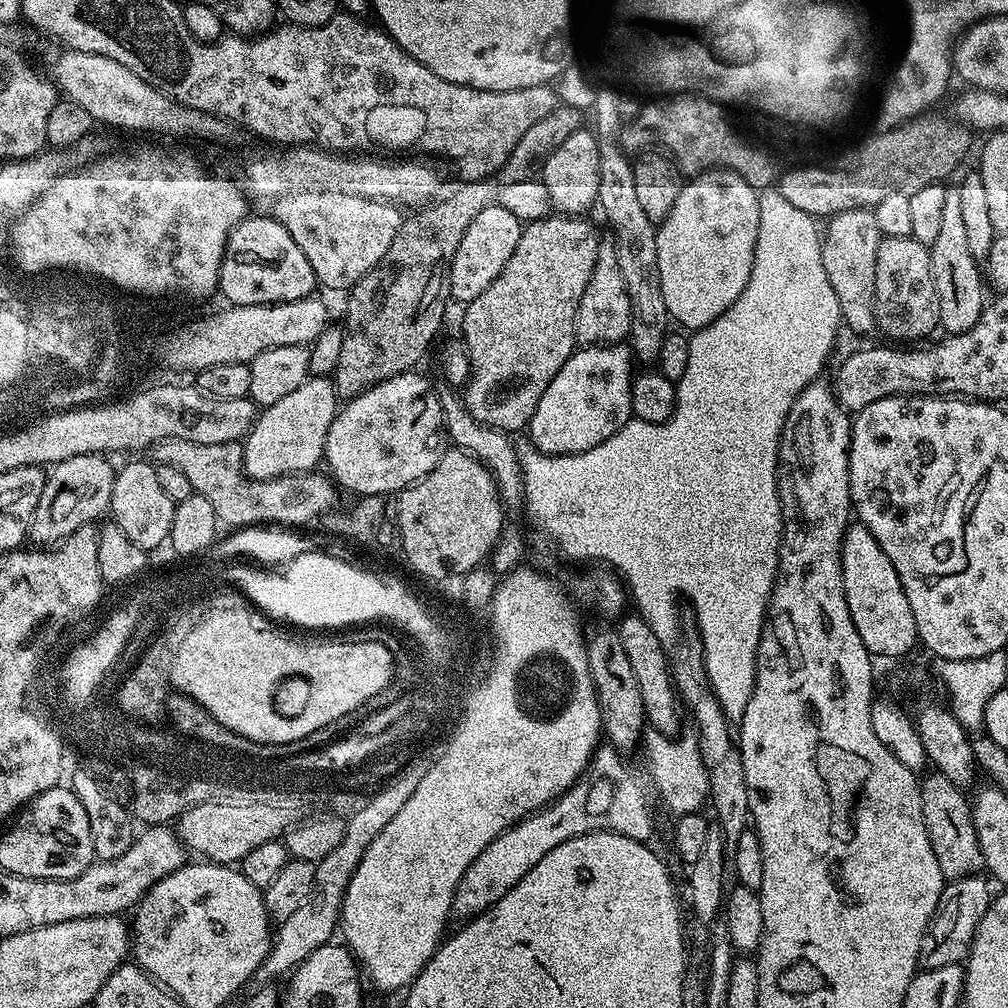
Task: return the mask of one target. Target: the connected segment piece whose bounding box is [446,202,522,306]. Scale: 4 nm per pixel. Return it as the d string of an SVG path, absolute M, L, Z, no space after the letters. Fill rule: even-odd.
M489 203L483 208L466 226L466 232L458 242L458 246L450 257L448 268L448 280L446 276L446 288L452 291L456 300L461 300L461 305L467 306L490 282L502 274L502 266L510 262L510 254L514 254L514 246L518 246L518 238L522 231L522 222L510 214L510 210L502 210L502 206L496 203ZM452 263L452 265L450 265Z

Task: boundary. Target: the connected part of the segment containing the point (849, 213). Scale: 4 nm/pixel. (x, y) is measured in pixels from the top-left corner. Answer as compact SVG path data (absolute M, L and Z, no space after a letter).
M867 208L846 210L831 217L827 224L828 229L823 229L820 245L822 266L826 270L826 278L830 278L830 286L834 286L843 323L852 332L873 331L876 328L874 266L882 239L875 211Z

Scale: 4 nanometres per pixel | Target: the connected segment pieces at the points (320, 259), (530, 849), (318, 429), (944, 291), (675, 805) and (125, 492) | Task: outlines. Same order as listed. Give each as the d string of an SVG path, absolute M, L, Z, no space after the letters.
M287 192L275 197L271 204L270 215L272 219L277 220L282 226L286 226L286 234L290 234L290 238L294 238L294 242L298 242L298 250L302 250L302 254L306 254L306 262L310 262L317 281L321 285L325 284L328 288L344 288L343 290L352 289L380 261L382 254L386 254L386 250L390 248L390 242L394 240L394 234L400 229L400 221L402 219L402 212L399 212L401 209L395 203L382 200L367 200L361 196L342 194L341 192Z
M611 746L597 747L588 771L572 787L561 796L557 796L547 808L541 808L540 811L524 817L517 824L507 828L498 838L494 838L494 842L490 842L490 846L486 846L486 850L482 850L482 854L478 854L478 858L472 860L466 874L458 882L452 899L451 915L455 918L457 916L460 922L481 916L487 908L496 905L511 888L518 886L518 882L522 882L522 878L526 878L526 874L530 874L530 870L534 870L534 866L538 866L538 862L542 862L542 858L546 858L546 854L550 854L554 846L562 846L562 842L570 842L570 838L578 838L591 832L613 832L641 842L651 841L652 812L648 809L643 786L636 781L635 774L628 769L624 760L627 759Z
M309 375L286 398L267 405L242 441L244 470L254 480L313 471L323 461L326 434L338 411L336 385L328 376Z
M959 191L948 192L946 207L942 210L942 227L938 230L938 238L930 246L932 253L932 273L938 294L940 307L939 327L948 334L965 332L980 320L986 307L984 300L985 281L982 279L981 265L970 254L970 241L966 238L962 206Z
M648 730L642 741L642 752L644 748L644 756L648 759L648 776L656 783L665 806L675 814L700 812L709 799L707 766L700 757L697 737L683 736L669 738L661 732Z
M136 460L117 471L110 516L131 543L145 550L158 547L163 540L165 543L172 535L175 509L176 504L162 490L156 469L151 463L148 465L144 460Z

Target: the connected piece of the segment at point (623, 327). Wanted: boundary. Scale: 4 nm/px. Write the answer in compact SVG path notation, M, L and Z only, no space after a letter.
M601 243L593 262L590 282L582 290L582 302L578 302L578 314L574 318L576 342L580 346L607 346L619 344L629 339L631 330L631 304L626 292L622 274L618 270L613 245Z

